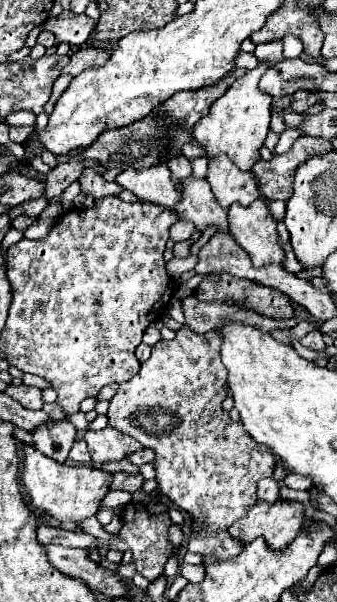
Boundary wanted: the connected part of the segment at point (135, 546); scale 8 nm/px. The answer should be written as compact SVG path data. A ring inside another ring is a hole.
M129 503L123 509L123 529L119 535L113 537L111 541L111 549L119 549L119 551L131 551L133 553L133 563L137 565L137 573L141 573L149 583L157 581L159 577L163 577L163 565L167 563L169 555L175 551L171 541L167 539L167 529L171 527L171 519L167 513L153 517L147 513L147 509L139 503Z

